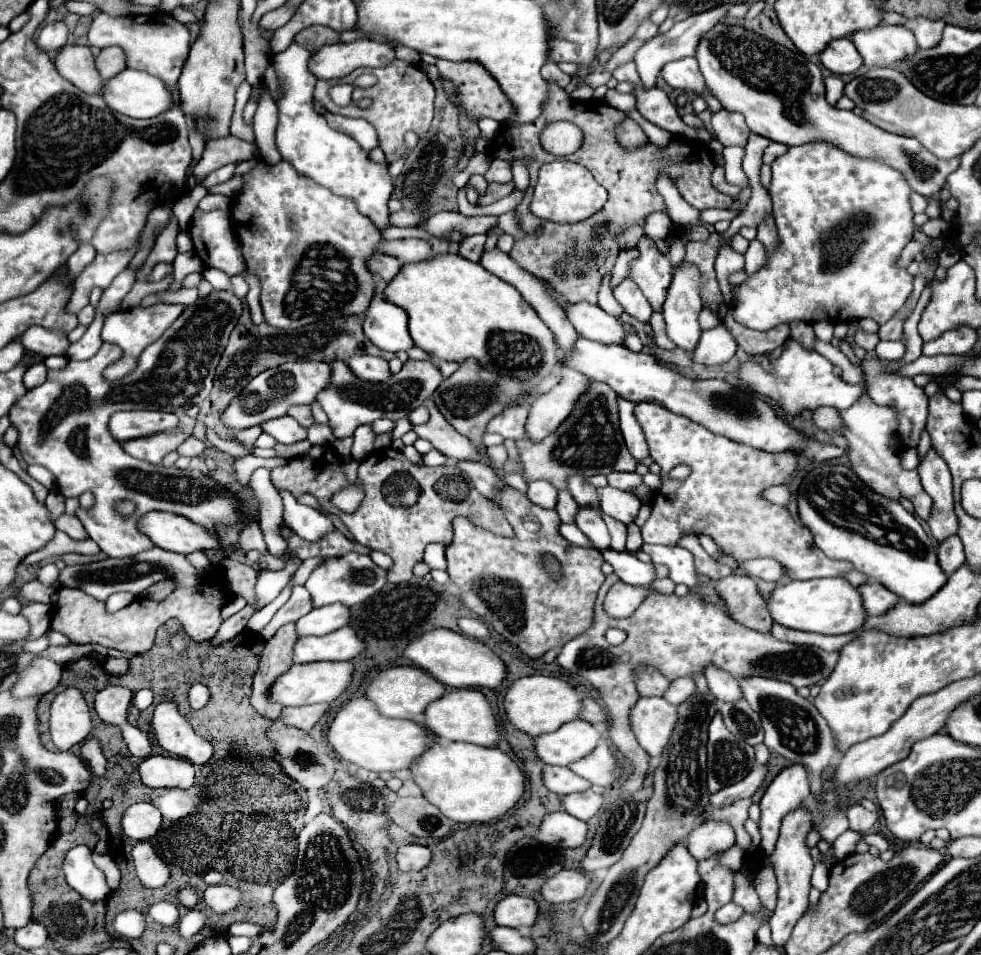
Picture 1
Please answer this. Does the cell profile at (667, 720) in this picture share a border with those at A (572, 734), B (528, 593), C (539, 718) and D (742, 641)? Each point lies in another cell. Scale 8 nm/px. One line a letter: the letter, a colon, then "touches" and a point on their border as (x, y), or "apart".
A: apart
B: apart
C: apart
D: touches (633, 731)

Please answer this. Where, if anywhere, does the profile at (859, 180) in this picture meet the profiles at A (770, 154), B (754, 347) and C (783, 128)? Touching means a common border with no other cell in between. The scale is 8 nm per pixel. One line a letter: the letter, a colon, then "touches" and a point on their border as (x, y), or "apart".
A: touches (780, 156)
B: touches (750, 328)
C: touches (859, 157)

